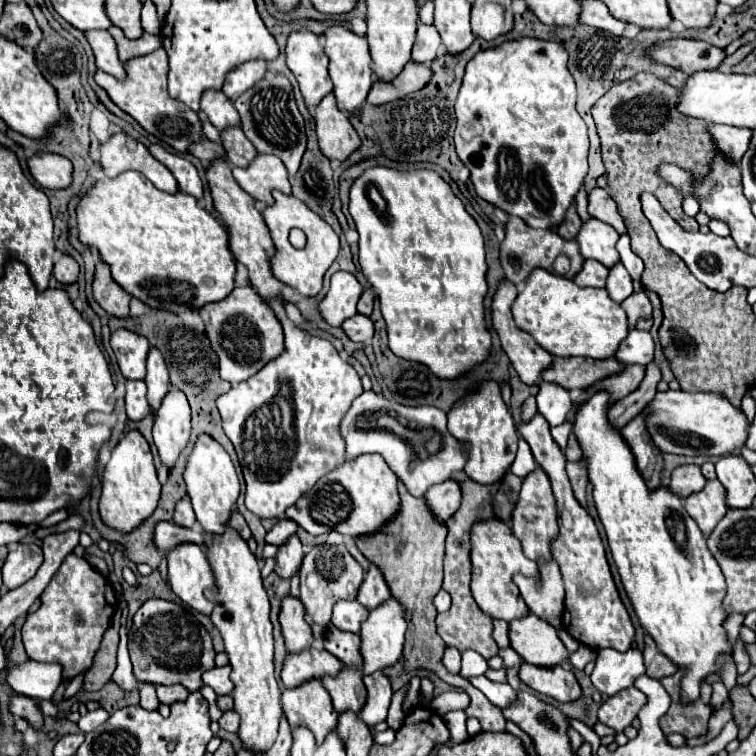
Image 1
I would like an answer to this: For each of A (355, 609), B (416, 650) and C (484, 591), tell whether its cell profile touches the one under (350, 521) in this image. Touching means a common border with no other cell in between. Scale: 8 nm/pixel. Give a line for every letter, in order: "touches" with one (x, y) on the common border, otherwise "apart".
A: apart
B: touches (388, 519)
C: apart

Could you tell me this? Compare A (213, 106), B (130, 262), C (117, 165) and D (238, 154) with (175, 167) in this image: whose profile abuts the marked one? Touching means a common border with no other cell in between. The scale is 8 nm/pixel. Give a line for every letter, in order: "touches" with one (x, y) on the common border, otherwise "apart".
A: apart
B: touches (190, 195)
C: touches (165, 167)
D: apart

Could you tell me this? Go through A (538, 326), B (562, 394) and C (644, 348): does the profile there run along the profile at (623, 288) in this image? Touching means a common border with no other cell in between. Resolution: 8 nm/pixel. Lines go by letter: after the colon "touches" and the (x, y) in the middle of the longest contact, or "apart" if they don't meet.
A: touches (610, 297)
B: apart
C: apart

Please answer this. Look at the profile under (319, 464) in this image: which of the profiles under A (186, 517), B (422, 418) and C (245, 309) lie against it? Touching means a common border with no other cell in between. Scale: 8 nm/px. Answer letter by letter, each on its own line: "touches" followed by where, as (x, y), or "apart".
A: apart
B: touches (341, 422)
C: touches (270, 359)

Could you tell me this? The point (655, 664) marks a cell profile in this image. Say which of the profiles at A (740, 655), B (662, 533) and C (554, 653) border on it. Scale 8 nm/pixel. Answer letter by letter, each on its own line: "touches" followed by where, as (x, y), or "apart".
A: apart
B: touches (662, 651)
C: apart

